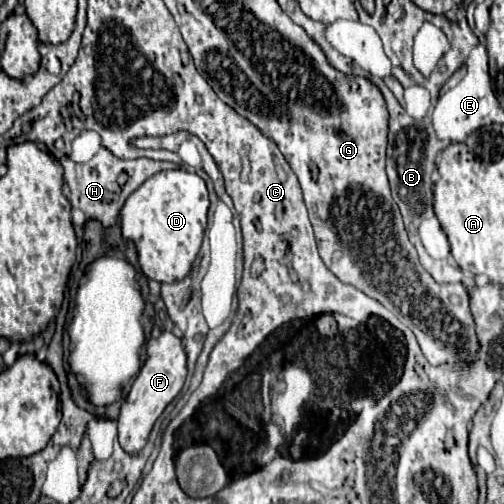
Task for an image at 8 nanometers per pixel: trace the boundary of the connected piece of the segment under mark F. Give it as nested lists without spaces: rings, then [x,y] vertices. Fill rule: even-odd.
[[[166,330],[158,338],[148,340],[146,350],[148,350],[148,360],[144,362],[142,370],[138,372],[138,376],[132,384],[132,390],[126,396],[126,400],[120,408],[120,416],[118,416],[118,440],[120,440],[120,446],[128,454],[136,454],[144,448],[154,422],[160,418],[164,408],[180,394],[186,374],[188,374],[188,368],[186,368],[188,356],[182,346],[182,340],[174,332]]]

